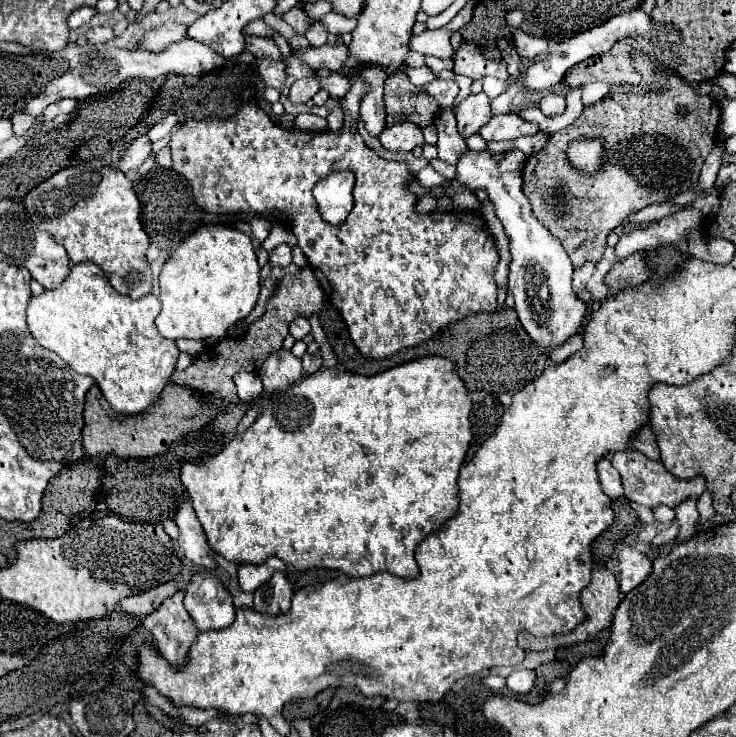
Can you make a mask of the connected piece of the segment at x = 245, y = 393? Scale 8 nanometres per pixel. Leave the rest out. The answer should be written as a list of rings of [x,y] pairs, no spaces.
[[[239,371],[237,375],[233,375],[233,383],[235,383],[235,389],[237,389],[237,397],[241,401],[249,401],[249,405],[255,405],[255,403],[261,401],[263,385],[261,385],[261,379],[255,373]]]

